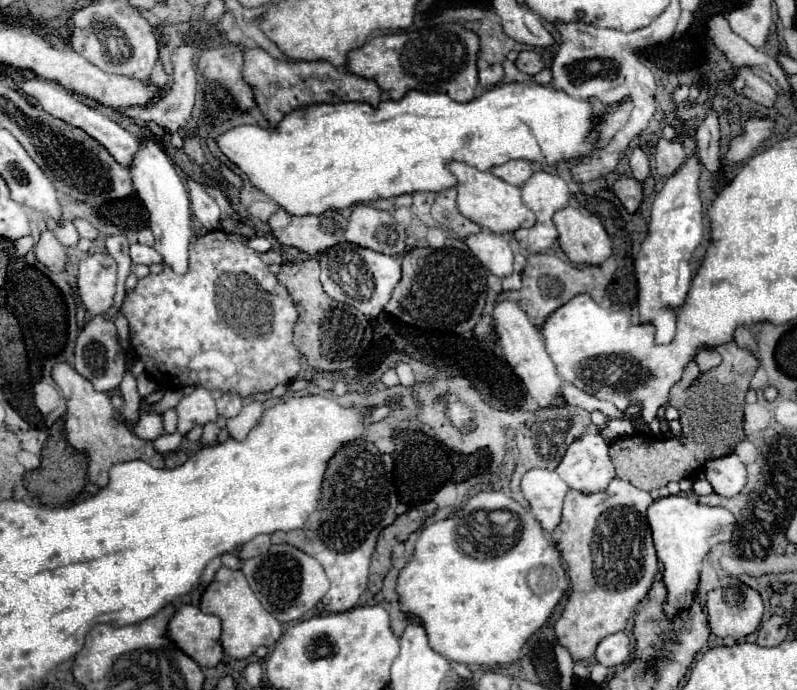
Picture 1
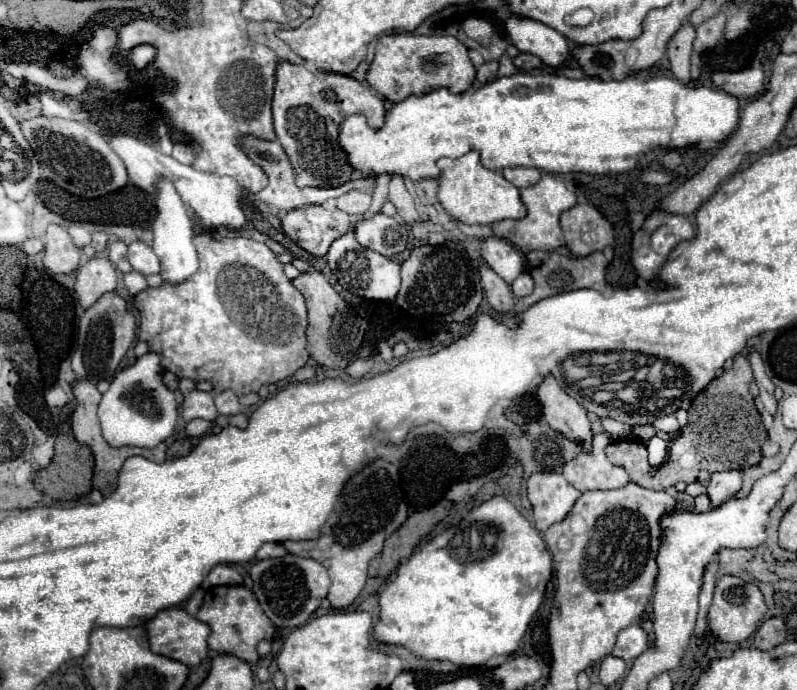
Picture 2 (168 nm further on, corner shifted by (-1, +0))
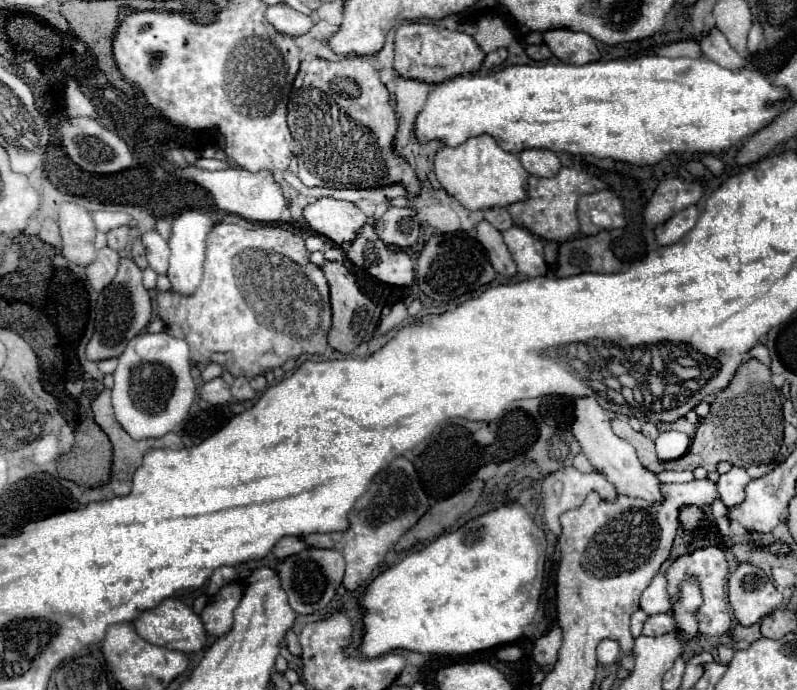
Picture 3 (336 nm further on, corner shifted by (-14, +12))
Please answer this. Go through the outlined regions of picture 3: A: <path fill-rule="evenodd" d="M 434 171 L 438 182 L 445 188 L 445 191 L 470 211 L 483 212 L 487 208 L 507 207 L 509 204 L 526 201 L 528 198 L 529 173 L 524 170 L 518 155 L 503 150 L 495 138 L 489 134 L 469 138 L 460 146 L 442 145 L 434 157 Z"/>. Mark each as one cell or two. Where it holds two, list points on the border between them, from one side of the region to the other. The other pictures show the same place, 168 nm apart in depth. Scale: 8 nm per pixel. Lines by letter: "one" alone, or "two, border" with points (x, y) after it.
A: one

